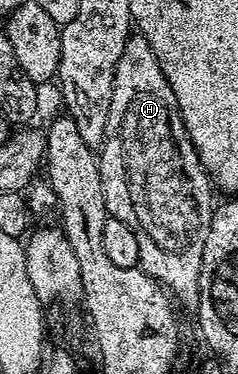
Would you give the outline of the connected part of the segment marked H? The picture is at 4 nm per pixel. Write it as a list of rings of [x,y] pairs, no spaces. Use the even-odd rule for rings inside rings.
[[[135,32],[124,43],[124,55],[120,55],[120,63],[116,67],[116,75],[114,76],[114,94],[112,95],[112,103],[110,104],[110,110],[108,111],[106,140],[102,143],[100,156],[98,157],[98,166],[100,167],[100,175],[102,176],[102,182],[104,183],[106,212],[109,216],[120,219],[124,223],[128,223],[128,227],[132,227],[132,231],[136,231],[136,237],[140,243],[140,268],[142,272],[147,273],[152,279],[161,281],[163,286],[165,286],[165,288],[169,290],[179,302],[182,300],[186,305],[192,305],[192,307],[197,306],[200,300],[198,280],[202,277],[202,281],[204,277],[206,240],[209,237],[210,222],[214,218],[214,210],[216,208],[216,200],[214,201],[215,190],[212,188],[210,175],[202,165],[202,160],[198,158],[196,147],[188,135],[185,123],[182,121],[180,107],[176,101],[176,95],[162,70],[160,59],[156,59],[156,51],[152,51],[148,39],[144,39],[144,35],[140,32]]]

